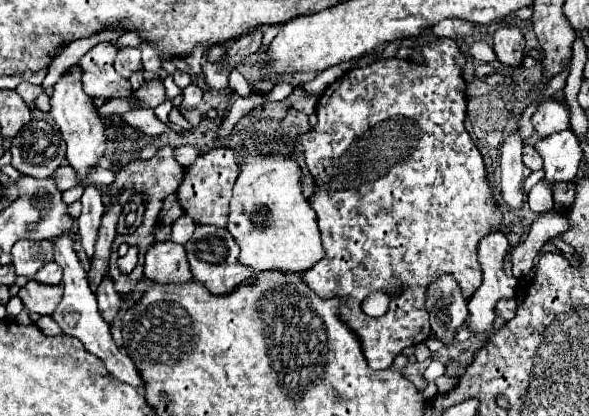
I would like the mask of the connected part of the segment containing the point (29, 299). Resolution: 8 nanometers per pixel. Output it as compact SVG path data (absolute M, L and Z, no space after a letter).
M28 280L26 286L20 288L18 298L28 306L30 312L38 314L52 314L58 306L58 300L62 298L62 286L56 284L38 284L34 280Z

